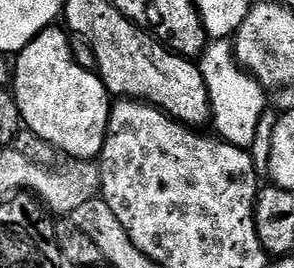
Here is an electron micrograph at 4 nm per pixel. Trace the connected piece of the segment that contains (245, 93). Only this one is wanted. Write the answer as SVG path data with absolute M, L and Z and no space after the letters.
M227 39L209 41L198 59L200 75L206 84L212 106L211 123L215 133L231 146L249 149L260 132L260 118L266 106L265 89L236 60L235 49Z

